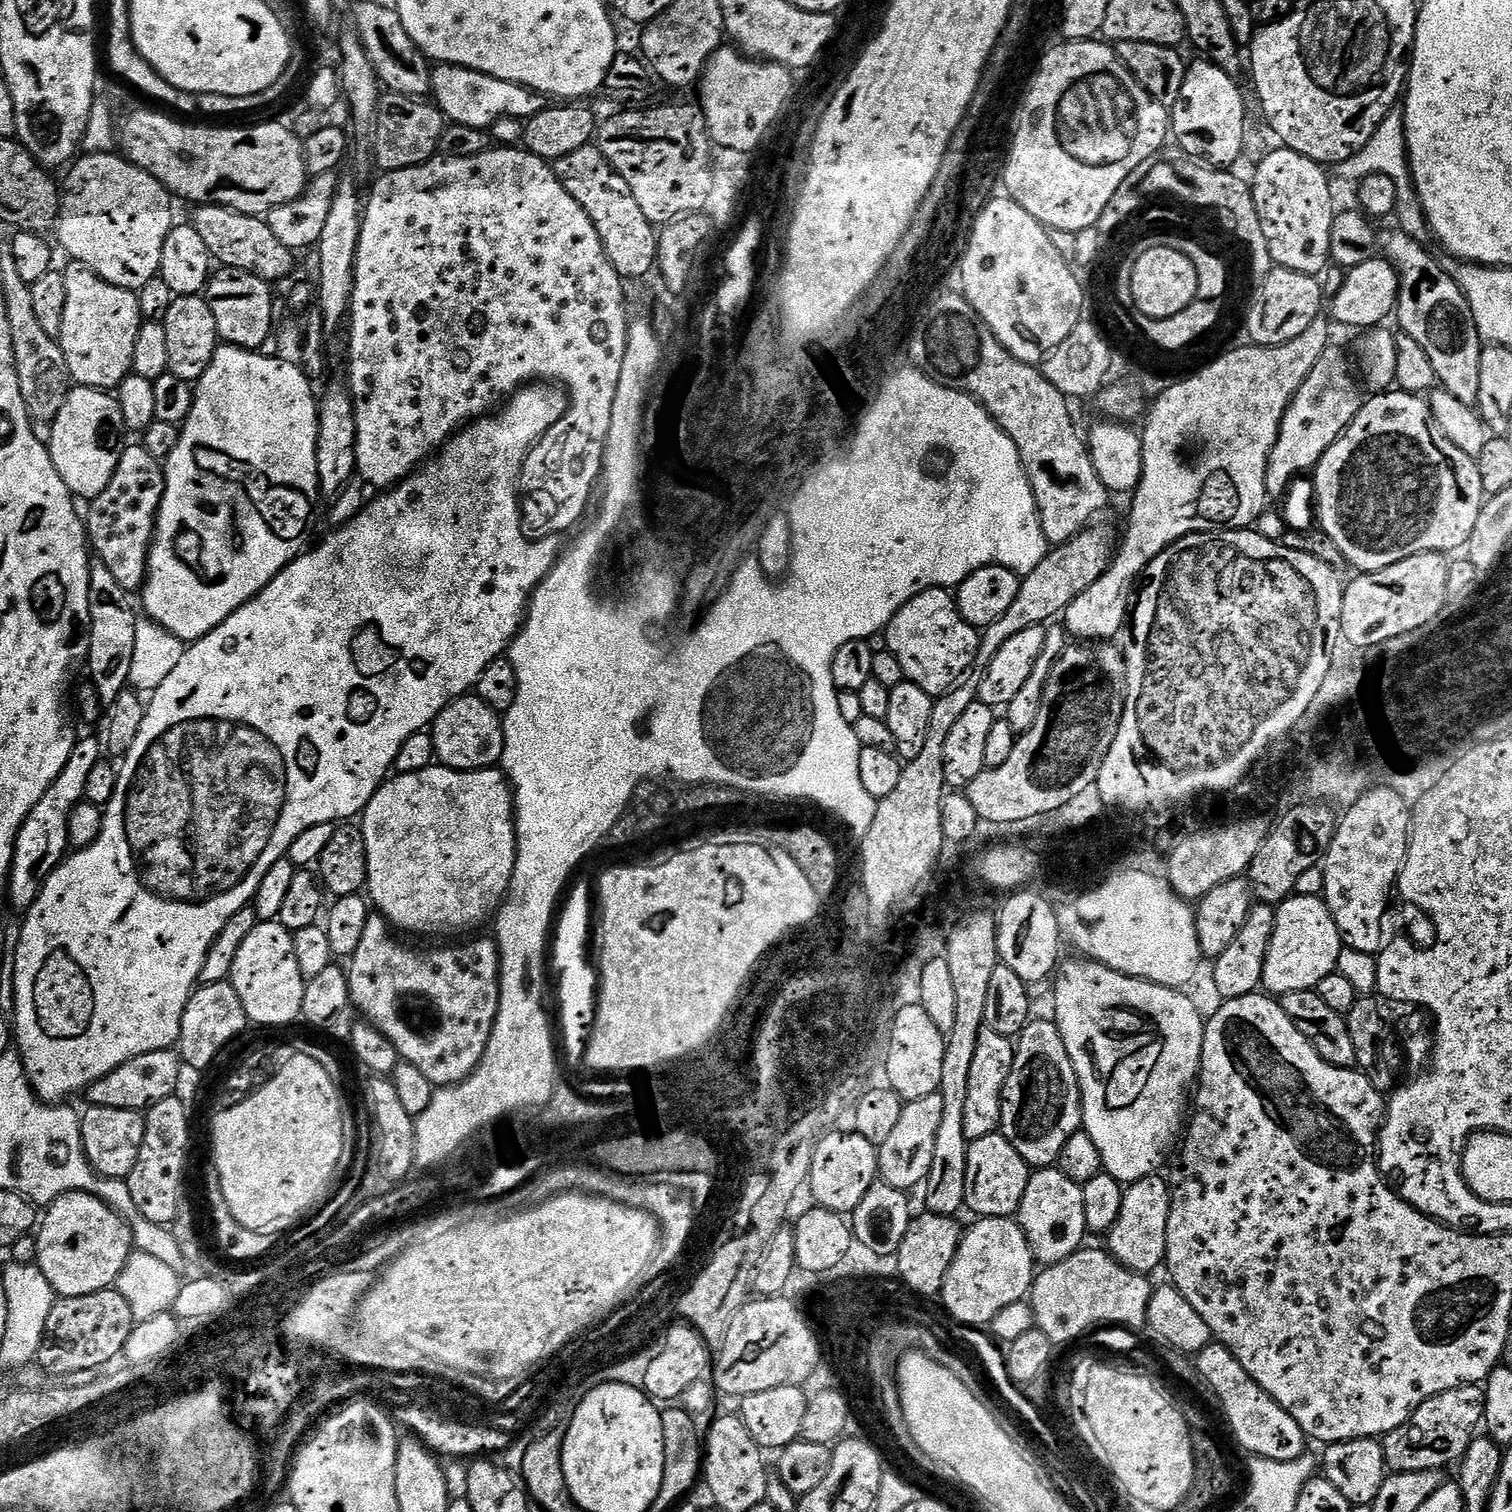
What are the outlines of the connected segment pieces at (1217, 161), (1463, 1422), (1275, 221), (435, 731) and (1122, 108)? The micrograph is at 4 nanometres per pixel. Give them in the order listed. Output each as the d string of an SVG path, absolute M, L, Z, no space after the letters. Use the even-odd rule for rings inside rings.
M1203 58L1187 65L1182 94L1178 94L1178 102L1170 109L1170 132L1180 143L1185 157L1207 162L1212 166L1232 166L1244 148L1244 96L1240 93L1237 81L1228 76L1217 64Z
M1463 1384L1454 1390L1446 1390L1418 1406L1418 1410L1398 1430L1383 1437L1382 1443L1386 1462L1392 1472L1413 1472L1414 1470L1444 1470L1447 1464L1455 1465L1463 1460L1470 1442L1481 1431L1484 1423L1486 1398L1480 1384Z
M1276 146L1273 152L1265 154L1256 173L1250 176L1250 187L1258 218L1262 222L1262 234L1266 234L1266 246L1270 246L1273 265L1286 270L1298 270L1298 274L1319 277L1329 267L1330 226L1334 215L1332 208L1332 188L1328 185L1325 165L1314 162L1302 154L1283 146Z
M476 694L459 696L457 700L451 700L440 711L438 718L432 721L430 731L434 738L436 760L443 767L456 768L460 772L473 772L483 768L497 767L504 759L504 722L501 713L495 712L491 706L480 700Z
M1100 70L1096 74L1082 76L1076 80L1080 86L1066 98L1062 106L1064 120L1064 140L1066 148L1080 160L1090 160L1096 166L1116 166L1122 164L1134 142L1138 142L1138 104L1128 86L1110 70Z

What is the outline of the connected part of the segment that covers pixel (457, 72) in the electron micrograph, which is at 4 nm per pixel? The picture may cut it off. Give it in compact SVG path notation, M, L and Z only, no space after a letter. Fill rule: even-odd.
M440 64L433 67L430 94L436 107L444 115L445 121L452 123L453 120L460 128L490 130L494 122L502 118L514 118L527 122L550 104L549 97L543 92L534 92L521 84L475 72L469 68L463 68L460 64Z

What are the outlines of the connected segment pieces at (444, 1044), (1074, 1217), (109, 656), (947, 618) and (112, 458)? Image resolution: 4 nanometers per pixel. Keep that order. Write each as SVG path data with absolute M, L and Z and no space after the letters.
M379 914L369 915L366 931L363 932L362 939L358 941L358 950L354 950L354 954L346 964L351 1007L353 1009L355 1007L361 1008L364 1011L363 1019L377 1028L382 1035L393 1043L399 1059L405 1064L418 1066L418 1070L422 1070L422 1074L426 1074L426 1078L430 1078L433 1086L461 1084L484 1061L484 1055L490 1042L490 1034L494 1030L498 1018L498 1006L500 1005L500 947L497 946L495 939L488 938L488 940L472 940L465 948L436 948L433 952L415 952L414 949L399 944L392 935L394 935L393 929L383 916Z
M1059 1167L1035 1169L1028 1177L1026 1194L1020 1203L1018 1223L1026 1234L1033 1257L1041 1265L1056 1264L1059 1260L1070 1258L1085 1243L1083 1187L1066 1178L1066 1174L1062 1174Z
M99 562L92 564L90 570L90 630L88 631L88 658L86 661L86 669L90 672L89 681L99 696L99 700L103 707L110 707L118 694L125 691L129 685L130 665L134 658L134 630L138 613L132 605L133 597L122 586L118 586L118 582L114 578L114 574L110 574L110 570L106 570L106 566Z
M927 588L892 615L888 623L887 651L898 658L905 677L922 686L926 694L939 698L951 692L968 675L978 654L981 633L970 626L956 609L955 595L946 588Z
M73 387L66 400L62 402L62 410L58 410L51 425L50 451L58 474L62 474L62 482L66 482L73 497L79 498L81 501L84 499L84 502L92 501L95 496L102 494L102 490L106 490L106 486L110 486L110 478L118 466L118 458L122 451L120 435L125 435L126 429L119 399L98 388Z

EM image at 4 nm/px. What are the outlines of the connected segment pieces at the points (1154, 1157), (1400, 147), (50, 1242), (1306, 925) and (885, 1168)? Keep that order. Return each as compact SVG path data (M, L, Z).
M1075 958L1076 960L1065 959L1054 972L1056 980L1056 1016L1054 1023L1056 1029L1062 1034L1062 1042L1066 1042L1066 1054L1070 1054L1070 1062L1076 1071L1076 1077L1080 1083L1080 1101L1084 1107L1084 1118L1082 1121L1083 1131L1094 1138L1094 1146L1098 1146L1098 1154L1102 1154L1104 1171L1109 1172L1121 1185L1127 1186L1135 1180L1141 1180L1147 1176L1157 1175L1164 1164L1164 1147L1172 1144L1182 1132L1182 1125L1186 1120L1184 1107L1189 1107L1190 1093L1197 1083L1200 1074L1200 1059L1202 1058L1202 1042L1204 1041L1205 1017L1200 1017L1196 1004L1190 997L1184 996L1183 991L1151 984L1149 980L1139 980L1133 976L1124 976L1121 972L1115 972L1105 964L1087 958Z
M1394 110L1388 115L1382 122L1382 126L1378 126L1378 130L1374 130L1374 138L1370 138L1370 142L1366 142L1366 146L1362 146L1362 150L1358 150L1358 154L1346 158L1346 162L1335 165L1334 172L1337 172L1344 180L1352 180L1351 182L1359 182L1369 172L1386 174L1386 178L1392 179L1394 186L1398 186L1398 206L1394 213L1394 220L1400 223L1397 224L1399 231L1410 234L1410 238L1421 242L1429 239L1428 220L1424 216L1424 208L1420 205L1420 199L1412 181L1412 171L1408 165L1403 111Z
M88 1192L66 1194L53 1204L47 1205L45 1212L48 1213L45 1216L43 1213L38 1231L35 1233L38 1246L36 1264L42 1270L42 1274L46 1274L57 1297L94 1294L103 1288L113 1287L122 1274L123 1267L126 1266L128 1256L134 1251L132 1231L128 1223L110 1206L106 1206L97 1196L91 1196Z
M1289 896L1276 908L1276 925L1264 963L1263 987L1277 997L1298 990L1315 990L1326 974L1336 971L1341 947L1338 926L1320 896Z
M939 1092L926 1094L926 1098L914 1098L907 1101L902 1110L902 1118L894 1125L890 1138L878 1148L878 1176L883 1183L894 1186L898 1190L908 1192L912 1188L919 1189L930 1174L930 1166L934 1163L934 1145L938 1139L938 1126L942 1123L942 1098Z

